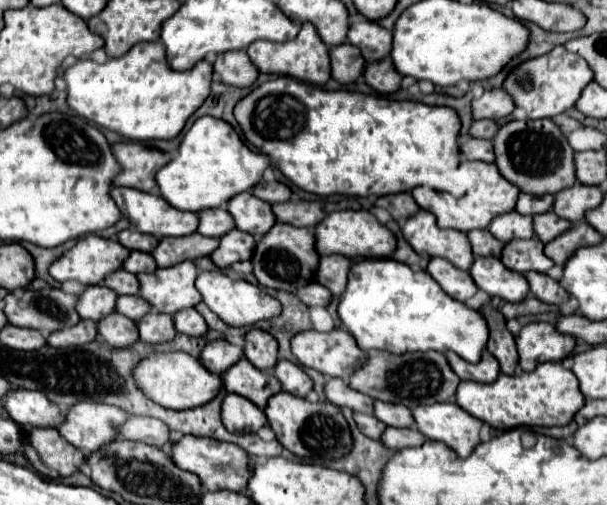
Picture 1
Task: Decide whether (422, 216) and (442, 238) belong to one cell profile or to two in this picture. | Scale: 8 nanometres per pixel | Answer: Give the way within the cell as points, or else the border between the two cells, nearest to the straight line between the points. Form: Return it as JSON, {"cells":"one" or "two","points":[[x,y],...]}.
{"cells":"one","points":[[425,230],[428,237]]}

